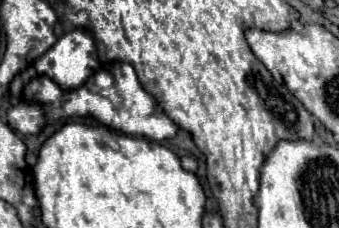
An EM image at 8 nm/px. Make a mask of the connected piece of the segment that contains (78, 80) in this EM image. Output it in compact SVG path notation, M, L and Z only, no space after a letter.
M72 30L38 58L34 68L39 75L54 78L64 90L78 88L98 68L94 40L86 30Z

